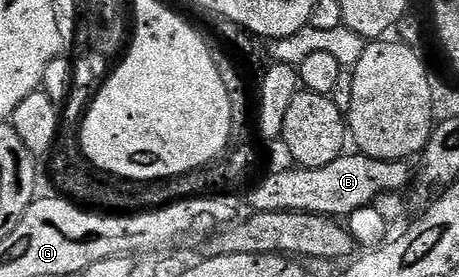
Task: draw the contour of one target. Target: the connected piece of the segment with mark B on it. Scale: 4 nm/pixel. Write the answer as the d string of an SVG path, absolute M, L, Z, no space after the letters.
M361 152L353 153L332 160L332 164L324 164L324 168L293 168L268 173L267 178L250 194L253 209L303 210L309 214L348 216L356 212L356 208L374 203L382 193L405 191L405 186L410 182L409 161L385 162L379 158L369 158Z

